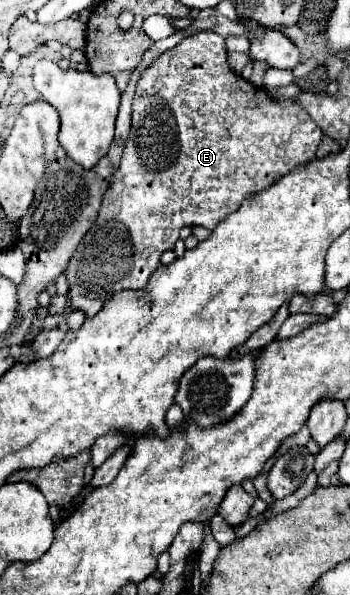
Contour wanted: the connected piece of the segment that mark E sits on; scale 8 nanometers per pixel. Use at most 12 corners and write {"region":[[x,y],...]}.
{"region":[[203,31],[141,75],[69,307],[143,289],[315,157],[295,99]]}

